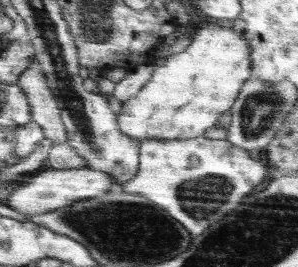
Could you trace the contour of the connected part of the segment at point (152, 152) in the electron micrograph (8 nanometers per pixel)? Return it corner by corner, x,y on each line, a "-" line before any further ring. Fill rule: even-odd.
204,135
189,139
143,140
139,144
139,168
137,173
121,184
122,192
142,195
162,207
173,219
179,221
193,237
201,235
209,225
219,222
239,203
269,177
269,169
276,169
271,161
255,161
245,149
230,141
206,138

